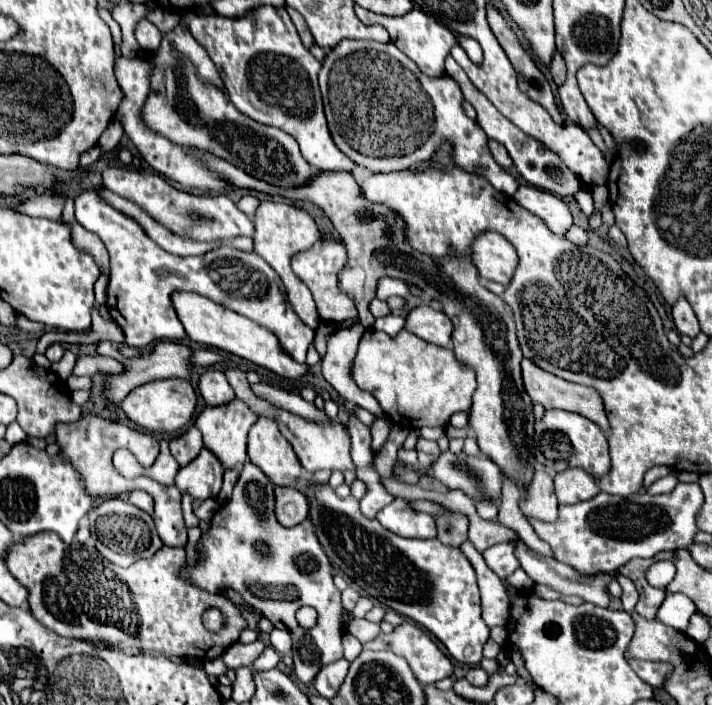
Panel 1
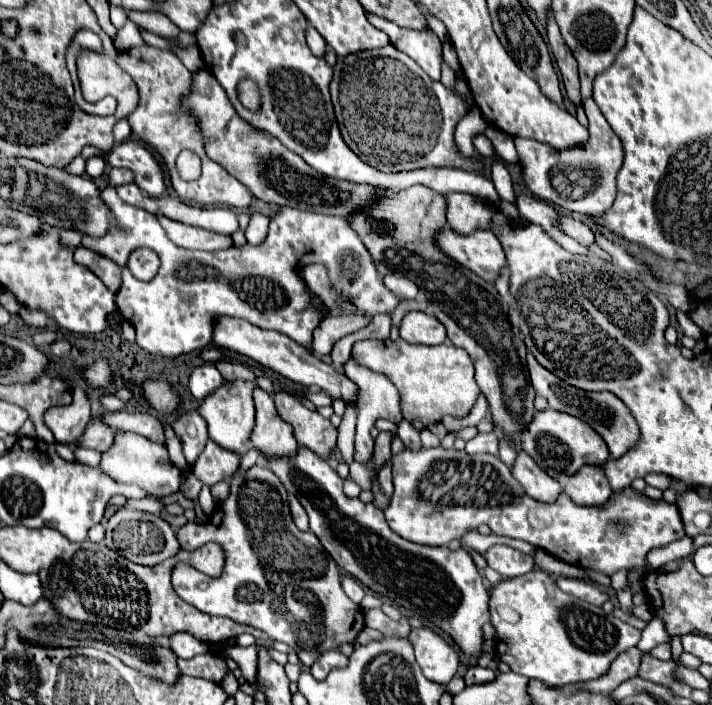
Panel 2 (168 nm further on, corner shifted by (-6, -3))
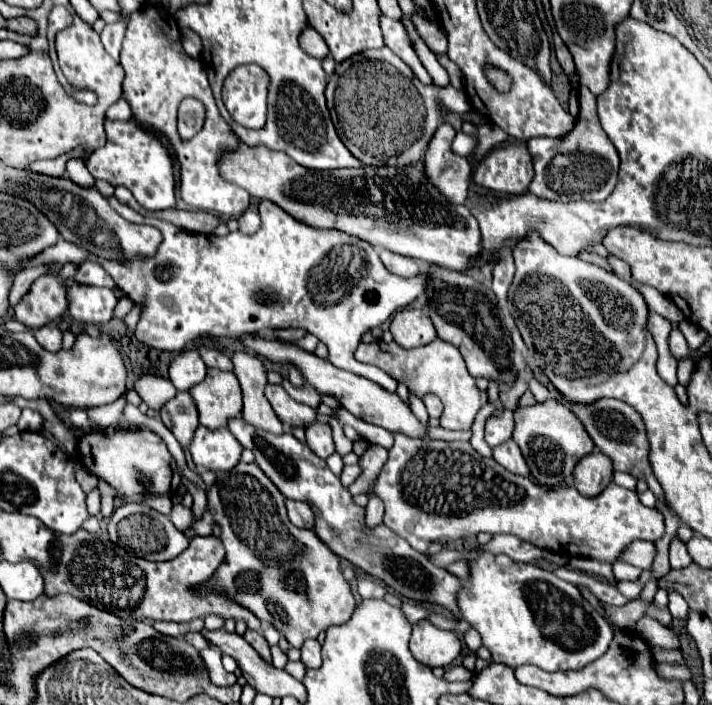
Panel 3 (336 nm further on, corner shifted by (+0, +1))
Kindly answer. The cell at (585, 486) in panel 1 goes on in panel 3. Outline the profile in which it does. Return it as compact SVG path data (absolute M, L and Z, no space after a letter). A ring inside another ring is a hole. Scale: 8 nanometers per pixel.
M594 449L586 457L582 457L582 461L578 461L574 469L574 487L586 497L596 497L598 493L602 493L602 489L606 489L606 485L612 483L612 475L614 469L610 459Z

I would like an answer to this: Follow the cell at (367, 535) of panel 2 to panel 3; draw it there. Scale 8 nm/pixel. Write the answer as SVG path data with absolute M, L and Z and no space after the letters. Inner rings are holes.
M240 415L234 417L234 421L230 421L228 429L246 449L252 449L252 453L256 455L256 465L270 477L270 481L282 491L284 497L306 501L314 509L314 531L336 555L358 565L362 571L378 577L384 585L392 587L392 591L396 591L400 597L408 597L420 603L442 605L452 613L458 611L456 595L462 587L460 579L450 575L446 569L432 565L426 559L426 555L414 551L408 545L408 541L386 529L386 525L380 525L374 531L366 529L364 509L354 505L352 495L346 491L346 487L340 485L340 479L328 469L326 461L316 457L310 449L306 449L306 445L300 443L294 435L274 435L262 431L244 421Z

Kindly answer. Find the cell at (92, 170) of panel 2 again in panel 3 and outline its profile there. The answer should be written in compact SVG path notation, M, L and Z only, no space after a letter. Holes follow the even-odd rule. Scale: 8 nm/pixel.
M70 159L66 165L66 173L70 181L74 181L80 187L94 187L94 177L88 173L82 159Z

